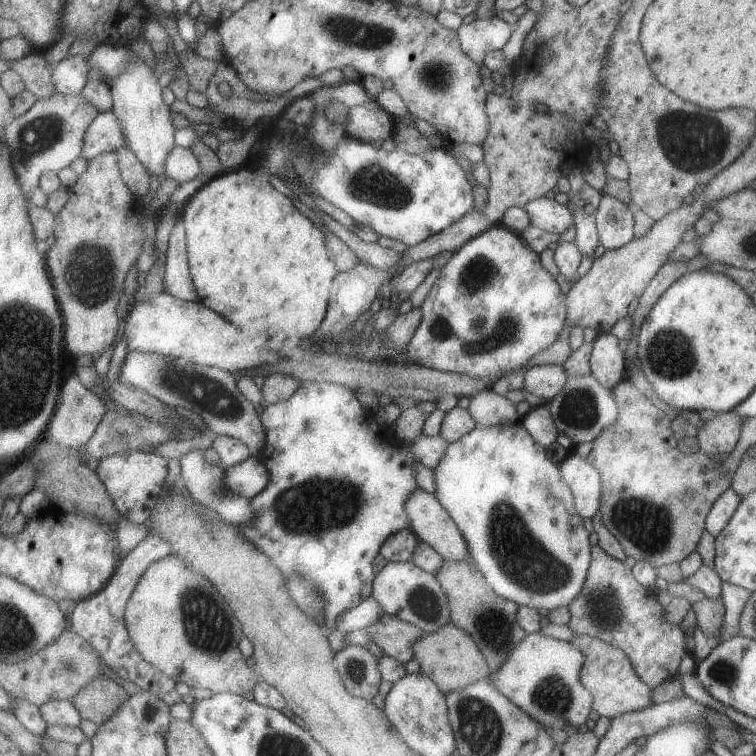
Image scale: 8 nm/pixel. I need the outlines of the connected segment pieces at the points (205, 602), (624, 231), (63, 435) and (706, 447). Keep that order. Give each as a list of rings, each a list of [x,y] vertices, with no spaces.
[[[177,554],[153,562],[143,572],[129,599],[126,622],[129,634],[143,658],[163,670],[163,674],[171,676],[176,683],[185,682],[193,688],[207,688],[215,694],[231,692],[240,695],[254,692],[257,684],[261,682],[257,669],[247,664],[247,658],[239,650],[239,642],[246,636],[241,620],[237,618],[229,602],[217,592],[217,588],[199,572],[189,570]]]
[[[603,194],[596,210],[598,241],[606,250],[616,249],[634,238],[634,218],[630,207]]]
[[[73,374],[68,379],[65,379],[64,386],[60,394],[60,402],[57,404],[57,410],[49,422],[48,438],[55,444],[61,446],[71,446],[81,448],[93,439],[93,435],[97,432],[105,414],[107,414],[107,406],[105,402],[91,392],[79,376]]]
[[[735,412],[718,413],[712,420],[705,421],[696,432],[699,449],[709,454],[730,453],[739,438],[743,418]]]

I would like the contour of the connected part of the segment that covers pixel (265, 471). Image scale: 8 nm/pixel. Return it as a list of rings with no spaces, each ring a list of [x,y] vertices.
[[[251,456],[245,462],[229,466],[224,471],[227,490],[243,498],[255,498],[270,483],[269,469],[257,457]]]

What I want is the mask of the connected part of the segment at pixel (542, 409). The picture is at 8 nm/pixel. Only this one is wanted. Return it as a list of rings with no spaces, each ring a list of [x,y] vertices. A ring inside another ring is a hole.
[[[545,403],[533,409],[530,408],[528,412],[520,417],[519,423],[523,428],[528,430],[533,440],[542,447],[555,441],[555,438],[557,438],[559,434]]]

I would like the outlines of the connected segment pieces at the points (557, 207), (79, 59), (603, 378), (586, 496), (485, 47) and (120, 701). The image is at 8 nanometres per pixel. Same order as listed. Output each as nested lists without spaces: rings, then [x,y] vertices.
[[[544,196],[526,202],[522,207],[531,227],[539,227],[551,234],[559,235],[574,223],[565,205]]]
[[[67,56],[53,68],[53,84],[59,93],[75,96],[82,94],[89,80],[91,62],[89,56]]]
[[[607,332],[598,333],[591,344],[590,373],[607,390],[614,388],[626,377],[627,360],[617,342],[618,338]]]
[[[573,451],[559,464],[561,480],[571,491],[575,512],[581,518],[591,518],[599,510],[601,482],[597,470],[585,458]]]
[[[495,16],[487,20],[475,19],[471,24],[462,24],[458,33],[464,51],[477,61],[477,64],[483,65],[489,51],[501,49],[509,40],[512,30],[509,24]]]
[[[103,675],[88,687],[81,688],[81,692],[70,701],[77,706],[83,719],[91,720],[100,727],[107,724],[129,698],[131,695],[123,686]]]

